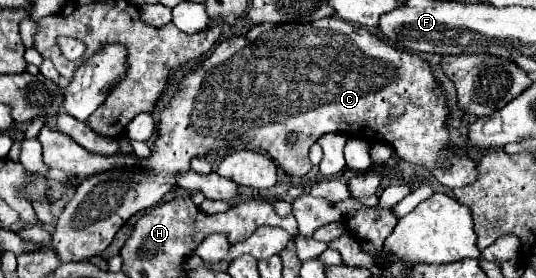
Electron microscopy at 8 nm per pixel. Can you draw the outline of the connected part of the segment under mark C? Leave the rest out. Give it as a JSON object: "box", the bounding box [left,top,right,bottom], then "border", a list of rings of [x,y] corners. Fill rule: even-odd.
{"box":[52,16,478,262],"border":[[[336,16],[312,24],[258,24],[248,34],[220,42],[216,52],[196,66],[194,72],[184,76],[178,96],[162,112],[162,122],[158,126],[160,136],[152,148],[152,156],[142,160],[144,172],[126,174],[124,170],[110,170],[82,180],[58,218],[52,246],[58,252],[60,262],[80,262],[102,254],[130,216],[156,206],[160,198],[174,188],[174,176],[190,170],[190,160],[194,156],[204,156],[210,150],[222,148],[222,142],[230,146],[252,144],[252,148],[268,152],[286,174],[304,176],[312,170],[312,162],[308,160],[310,146],[324,134],[342,132],[360,136],[372,144],[390,144],[398,158],[422,166],[442,186],[468,186],[478,178],[478,164],[450,140],[446,128],[450,106],[444,90],[436,84],[438,80],[424,58],[396,50],[366,28],[356,28]],[[290,134],[296,136],[296,142],[292,144],[288,144]]]}

